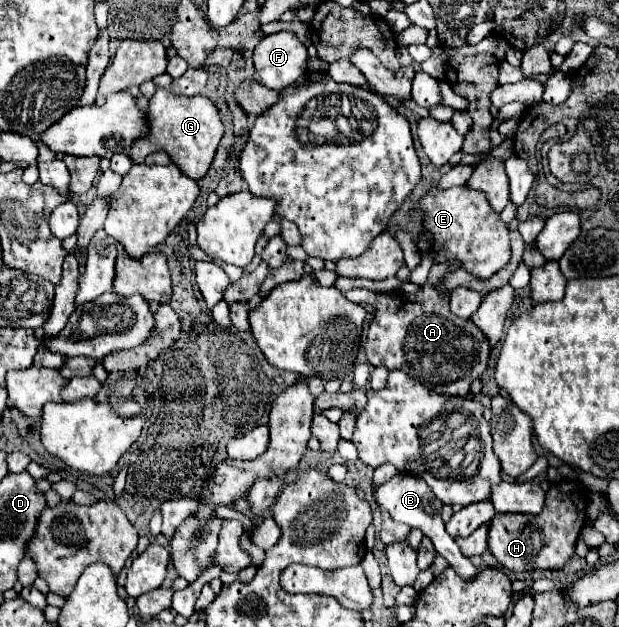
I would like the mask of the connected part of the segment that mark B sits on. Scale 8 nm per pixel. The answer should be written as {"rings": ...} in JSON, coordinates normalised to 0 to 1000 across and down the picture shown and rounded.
{"rings":[[[641,754],[628,770],[616,774],[616,777],[606,777],[603,789],[606,789],[606,799],[612,802],[612,809],[616,809],[619,815],[625,815],[638,831],[654,834],[654,837],[661,837],[664,844],[680,844],[683,853],[690,853],[690,856],[700,863],[703,879],[706,879],[712,888],[719,888],[719,892],[725,895],[725,901],[738,911],[742,920],[748,920],[751,927],[761,927],[761,923],[774,914],[774,907],[761,898],[761,892],[751,888],[751,885],[742,879],[738,866],[735,866],[735,863],[725,856],[725,850],[719,847],[719,834],[716,834],[716,828],[712,828],[712,809],[716,809],[716,802],[703,793],[703,786],[690,777],[690,770],[687,770],[680,761]]]}

